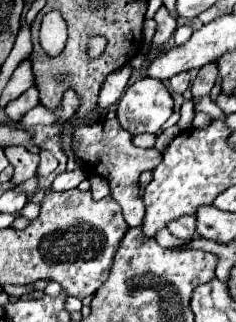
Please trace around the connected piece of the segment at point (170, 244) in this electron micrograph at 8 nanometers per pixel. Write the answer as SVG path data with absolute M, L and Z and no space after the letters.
M165 227L165 229L161 229L161 231L157 233L157 235L155 236L155 240L161 247L166 249L179 248L189 243L189 241L192 241L192 239L181 240L173 237L173 235L169 233L167 227Z

